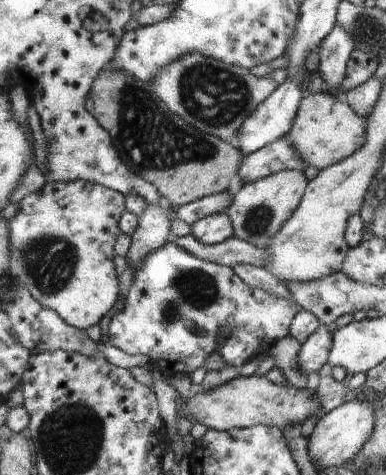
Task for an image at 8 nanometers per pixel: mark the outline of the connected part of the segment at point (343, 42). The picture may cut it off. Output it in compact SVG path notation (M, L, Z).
M337 22L333 30L321 41L317 50L319 58L319 71L330 88L345 101L345 93L341 92L341 85L346 74L346 63L353 53L353 39L347 31Z

